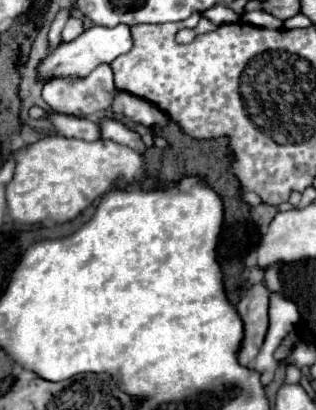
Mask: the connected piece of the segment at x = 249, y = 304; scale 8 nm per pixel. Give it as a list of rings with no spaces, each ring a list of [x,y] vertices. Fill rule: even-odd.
[[[263,283],[253,285],[237,303],[237,313],[243,321],[243,341],[241,347],[237,351],[237,359],[239,365],[247,367],[253,363],[255,355],[259,353],[261,345],[263,345],[263,337],[267,333],[267,307],[269,307],[269,297],[267,297],[267,289]]]

